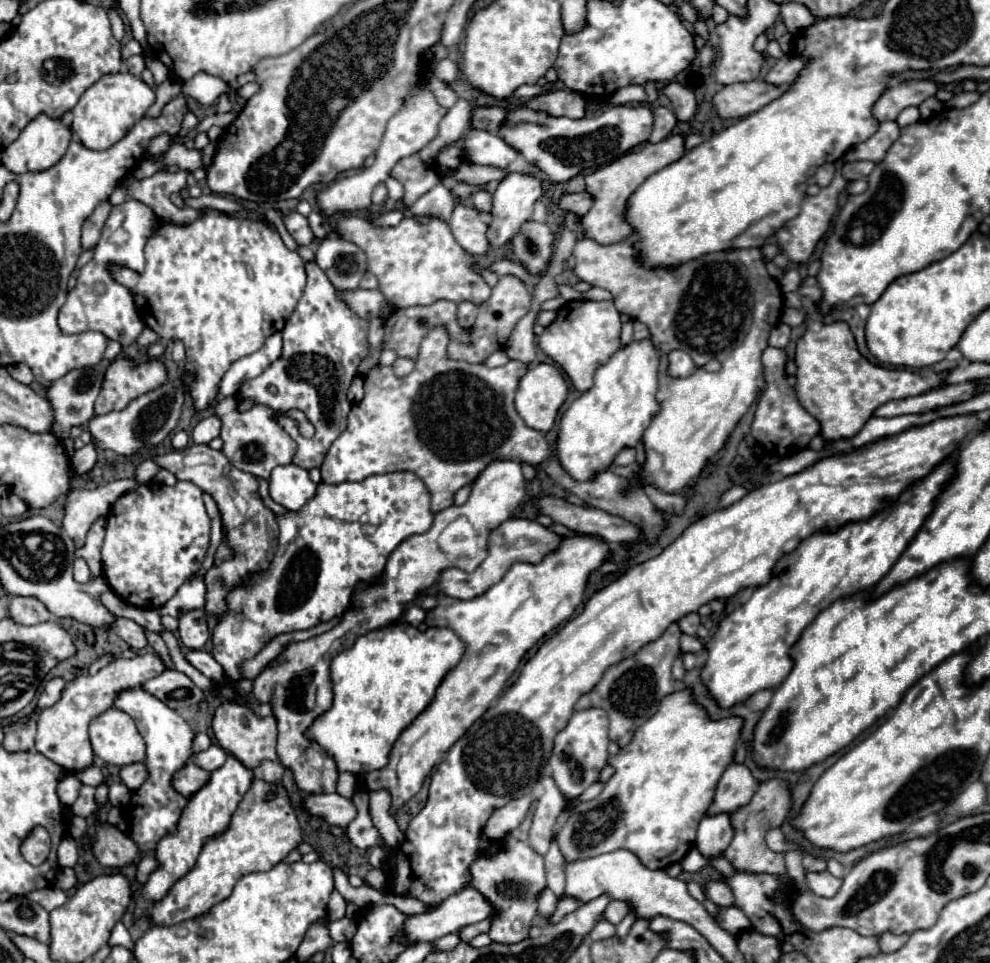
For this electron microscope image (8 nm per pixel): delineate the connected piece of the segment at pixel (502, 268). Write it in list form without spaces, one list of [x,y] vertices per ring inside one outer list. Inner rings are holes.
[[[509,259],[495,261],[495,263],[489,267],[489,271],[497,273],[497,275],[515,275],[515,277],[519,277],[519,279],[523,279],[523,281],[529,279],[529,275],[527,275],[527,271],[523,269],[523,265],[521,265],[521,263],[515,263],[515,261],[509,261]]]

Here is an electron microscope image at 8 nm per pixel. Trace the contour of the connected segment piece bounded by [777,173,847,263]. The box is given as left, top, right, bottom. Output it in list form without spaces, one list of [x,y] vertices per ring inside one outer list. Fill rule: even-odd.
[[[837,173],[835,179],[831,181],[831,185],[823,187],[815,197],[805,197],[803,205],[801,205],[801,213],[787,221],[779,231],[777,231],[777,241],[779,241],[779,247],[781,251],[789,257],[791,263],[807,263],[807,259],[811,257],[811,253],[815,251],[815,245],[819,243],[819,239],[827,233],[829,225],[831,225],[831,217],[835,215],[837,211],[837,197],[839,193],[845,189],[847,181]]]

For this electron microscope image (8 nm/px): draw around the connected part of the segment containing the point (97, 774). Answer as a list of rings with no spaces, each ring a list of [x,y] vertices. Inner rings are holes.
[[[91,765],[89,769],[81,771],[81,773],[75,773],[75,777],[83,783],[83,785],[91,785],[91,787],[97,787],[99,783],[103,783],[103,773],[97,765]]]

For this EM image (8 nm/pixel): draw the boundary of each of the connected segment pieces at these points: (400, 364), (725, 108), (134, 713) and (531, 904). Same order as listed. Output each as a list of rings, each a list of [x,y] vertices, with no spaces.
[[[397,359],[397,361],[393,363],[393,373],[395,373],[397,377],[405,377],[405,375],[409,375],[409,373],[413,371],[413,367],[415,367],[415,361]]]
[[[763,79],[733,83],[733,85],[725,85],[713,97],[713,105],[717,107],[721,117],[737,119],[737,117],[747,117],[751,113],[757,113],[759,109],[763,109],[763,105],[769,105],[771,101],[779,99],[785,91],[787,87],[771,85]]]
[[[143,687],[123,689],[115,697],[113,705],[117,709],[129,713],[135,719],[135,723],[139,727],[139,733],[143,735],[143,739],[147,743],[147,759],[145,761],[147,761],[147,767],[149,767],[149,777],[141,785],[141,789],[133,791],[133,797],[131,797],[131,803],[129,803],[129,815],[131,815],[129,835],[139,847],[153,849],[155,843],[161,837],[175,831],[181,809],[187,805],[187,797],[179,795],[171,787],[171,777],[193,755],[191,745],[193,745],[193,735],[195,733],[183,717],[179,717],[173,709],[169,709],[163,701],[159,701],[157,697],[147,693]]]
[[[507,841],[509,845],[503,847],[493,857],[481,857],[471,865],[473,873],[473,887],[481,891],[495,907],[495,917],[491,919],[493,927],[489,931],[491,941],[495,943],[519,943],[527,939],[529,927],[533,917],[537,915],[537,895],[545,889],[545,867],[543,857],[535,853],[527,843],[523,841]]]

